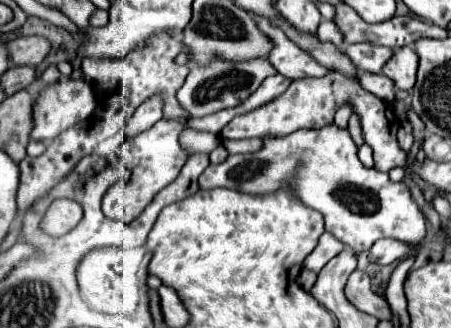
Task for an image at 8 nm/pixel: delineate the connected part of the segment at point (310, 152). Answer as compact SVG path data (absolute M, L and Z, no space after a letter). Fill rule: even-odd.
M335 124L325 126L323 130L297 130L287 138L267 138L263 140L263 150L255 154L231 154L221 164L211 164L199 176L199 186L203 190L209 188L233 188L247 194L269 194L291 182L297 188L297 194L307 206L321 212L325 218L325 230L331 232L337 240L353 248L355 252L369 250L379 238L395 238L411 246L419 246L425 238L425 216L417 202L413 200L409 186L399 182L391 182L385 172L377 172L373 168L365 168L357 158L357 146L351 140L347 130L339 130Z

